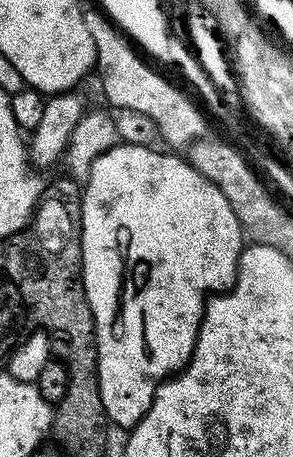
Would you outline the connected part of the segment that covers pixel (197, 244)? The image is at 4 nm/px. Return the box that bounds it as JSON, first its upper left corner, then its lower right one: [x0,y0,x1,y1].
[82,143,246,429]

